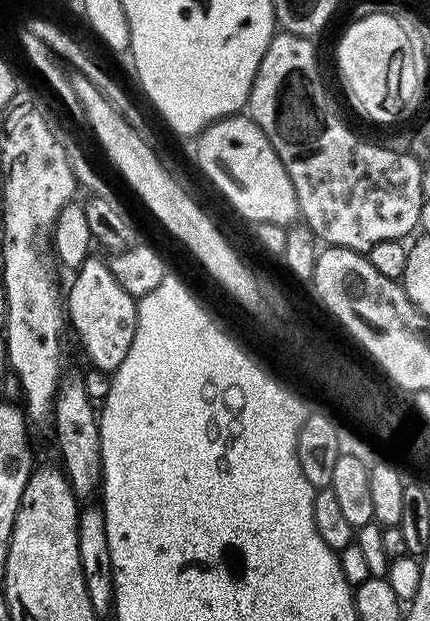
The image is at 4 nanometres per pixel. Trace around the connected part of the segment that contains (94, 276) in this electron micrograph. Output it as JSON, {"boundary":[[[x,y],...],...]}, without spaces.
{"boundary":[[[90,256],[81,264],[81,268],[72,274],[73,282],[67,289],[67,321],[77,332],[81,345],[85,348],[85,357],[94,369],[102,369],[112,374],[114,369],[127,359],[131,343],[135,339],[137,326],[137,301],[115,279],[112,268],[97,258]]]}

